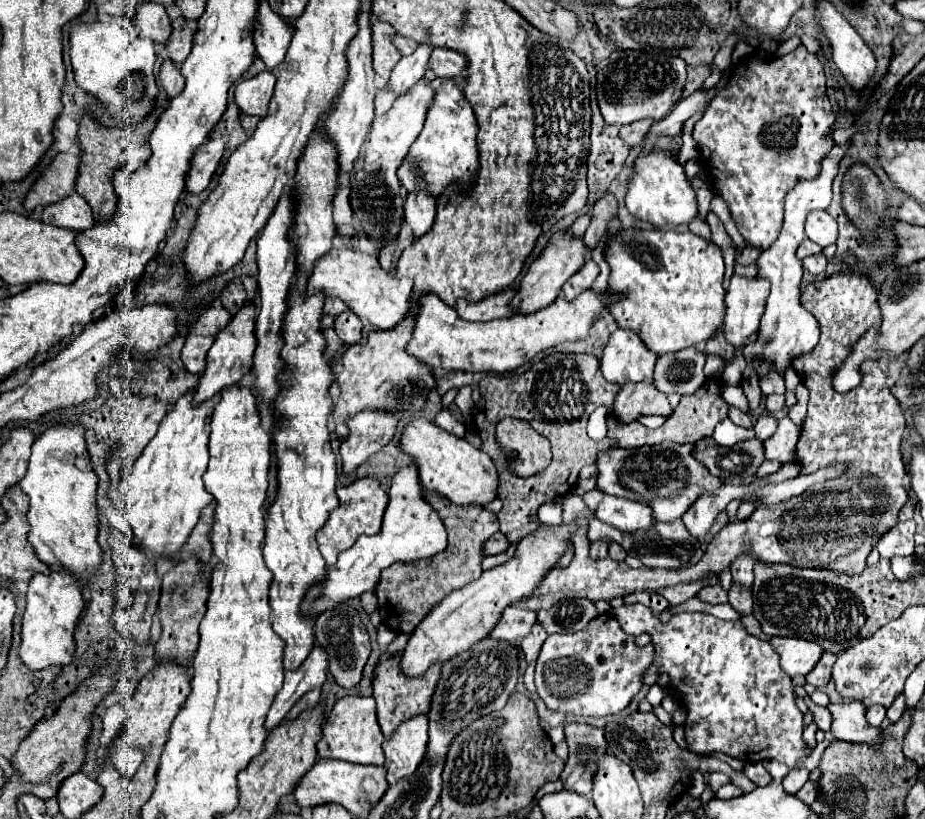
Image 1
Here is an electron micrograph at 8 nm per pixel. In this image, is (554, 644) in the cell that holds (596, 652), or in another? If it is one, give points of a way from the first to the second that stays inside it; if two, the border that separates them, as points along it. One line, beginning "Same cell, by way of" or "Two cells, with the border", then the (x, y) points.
Same cell, by way of (594, 644)

